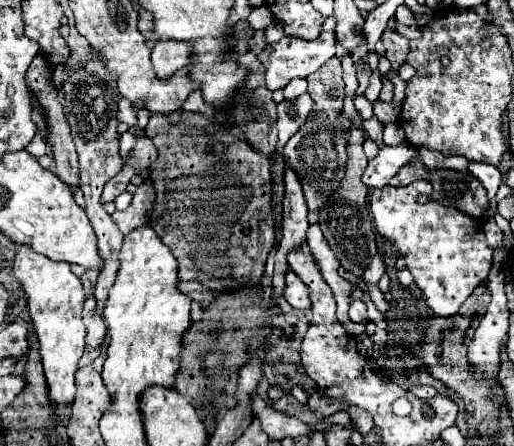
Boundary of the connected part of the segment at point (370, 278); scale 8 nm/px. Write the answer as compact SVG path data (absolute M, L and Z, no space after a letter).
M377 256L377 260L371 260L371 264L367 266L367 270L365 270L365 274L363 274L363 282L365 282L365 284L377 284L377 282L381 280L383 272L385 272L383 258Z

